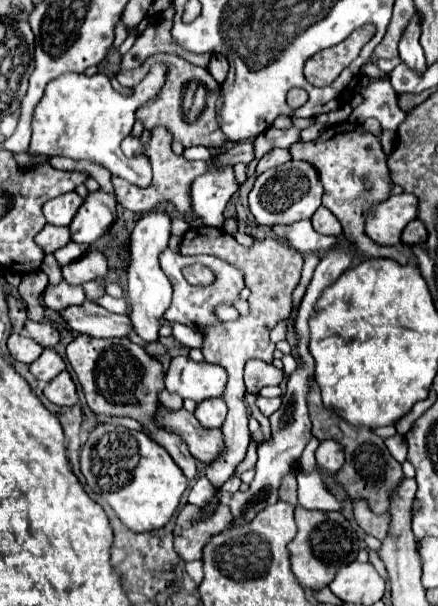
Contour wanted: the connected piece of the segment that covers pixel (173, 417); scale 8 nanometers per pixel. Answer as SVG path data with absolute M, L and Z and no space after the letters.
M160 406L158 410L158 424L172 432L178 434L180 438L184 438L184 442L188 444L190 454L196 460L202 460L206 464L214 462L216 458L220 458L220 454L224 452L224 442L222 442L222 430L208 430L204 428L194 414L186 412L184 408L178 412L170 412L164 406Z

